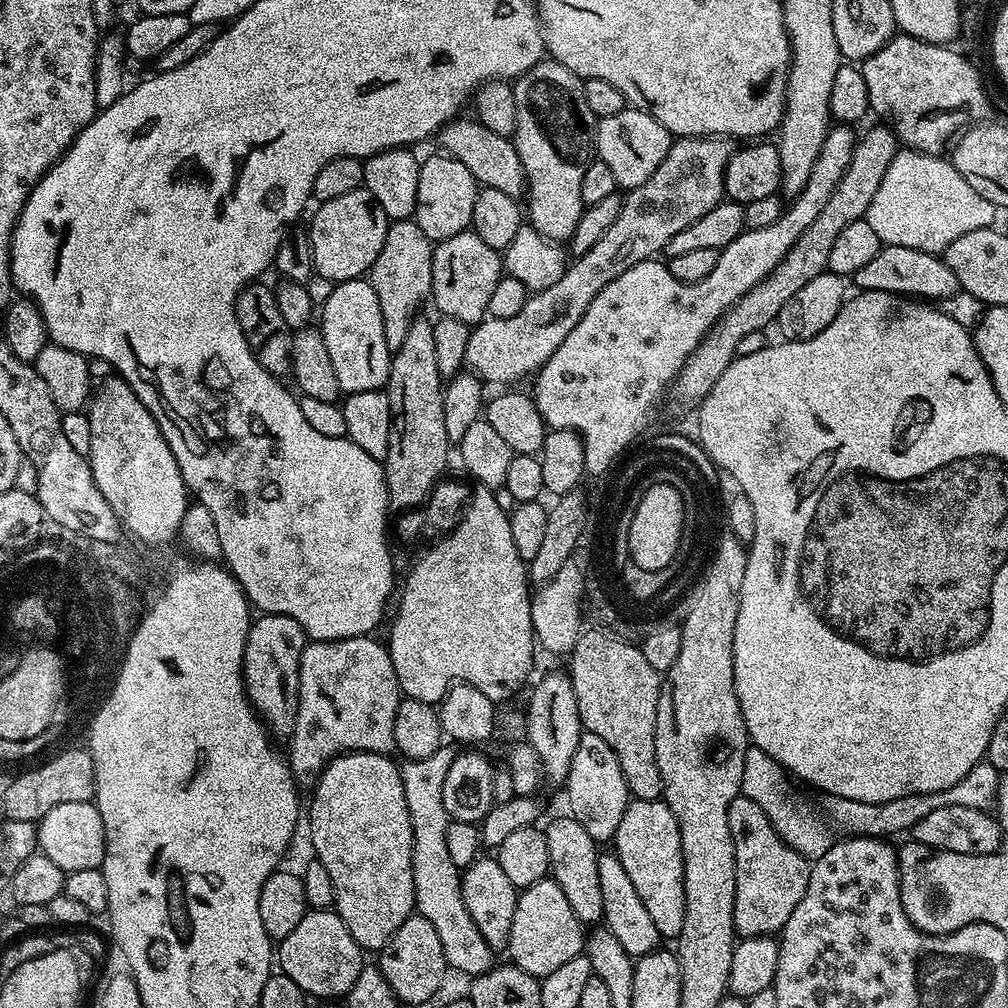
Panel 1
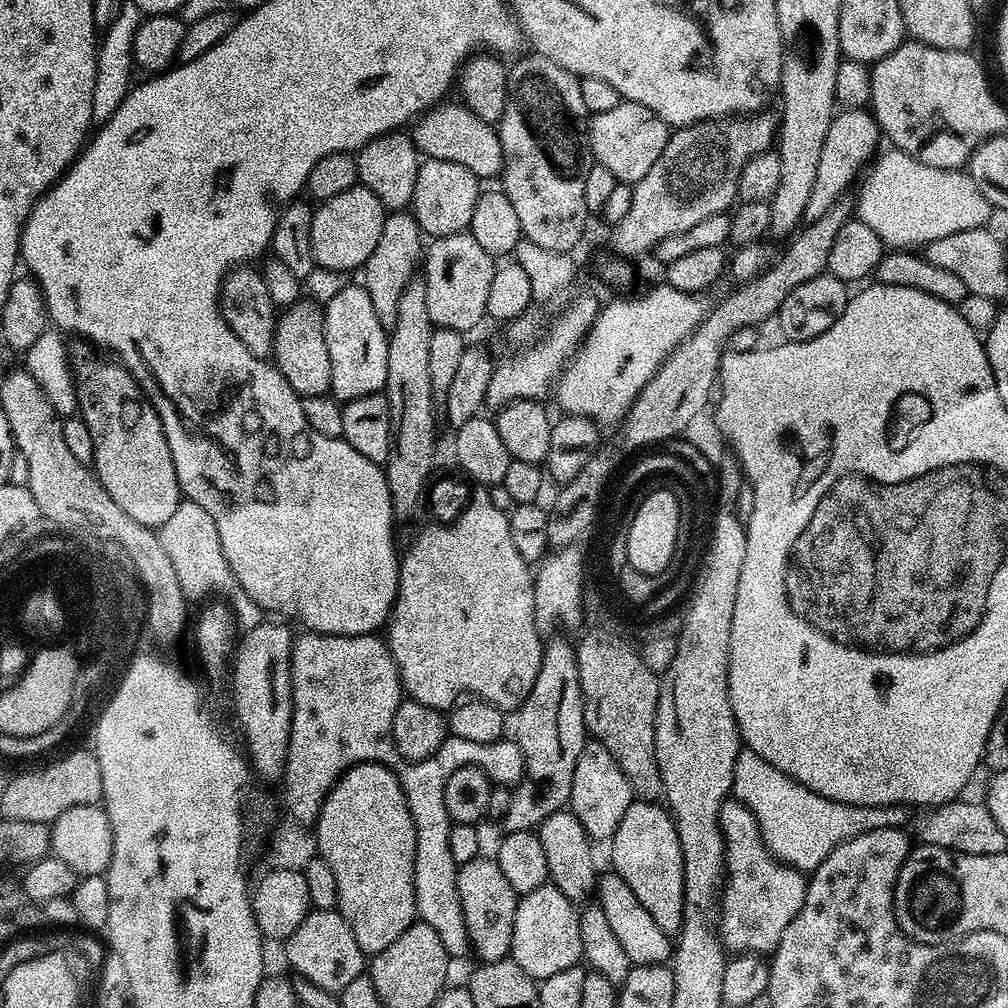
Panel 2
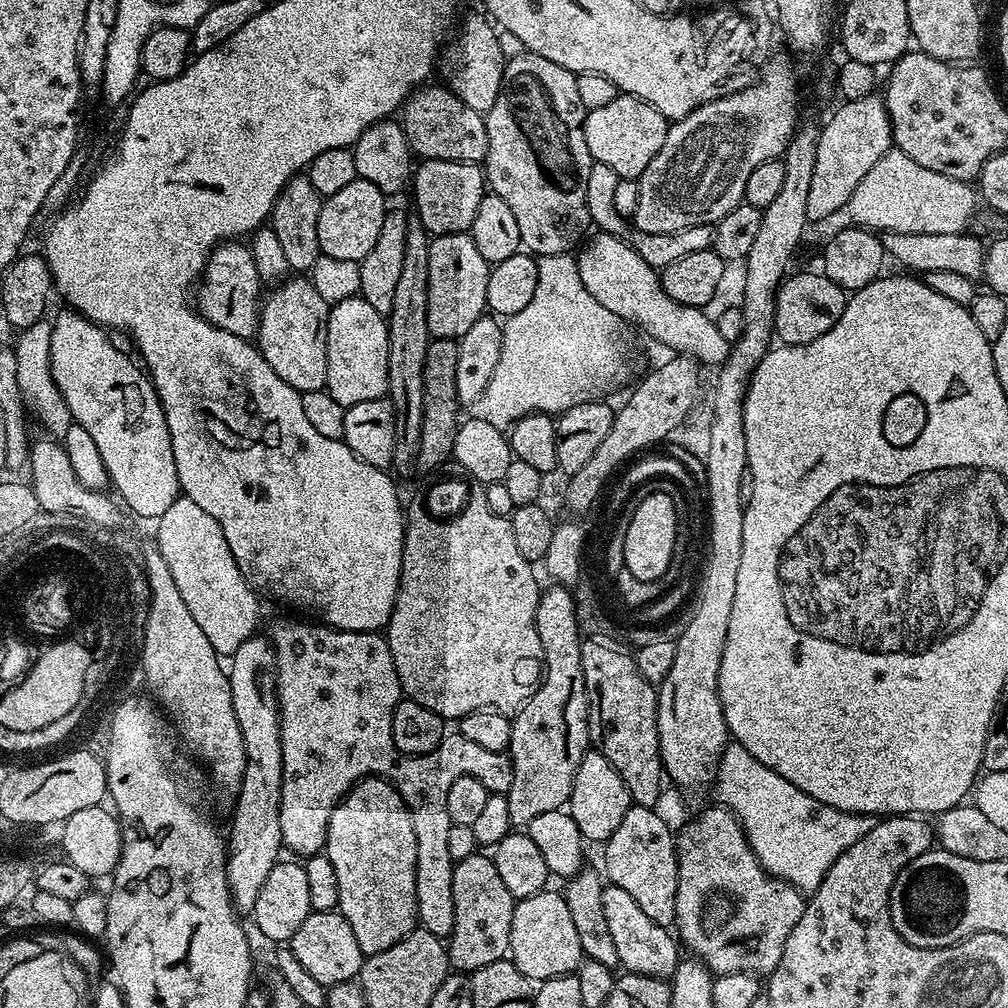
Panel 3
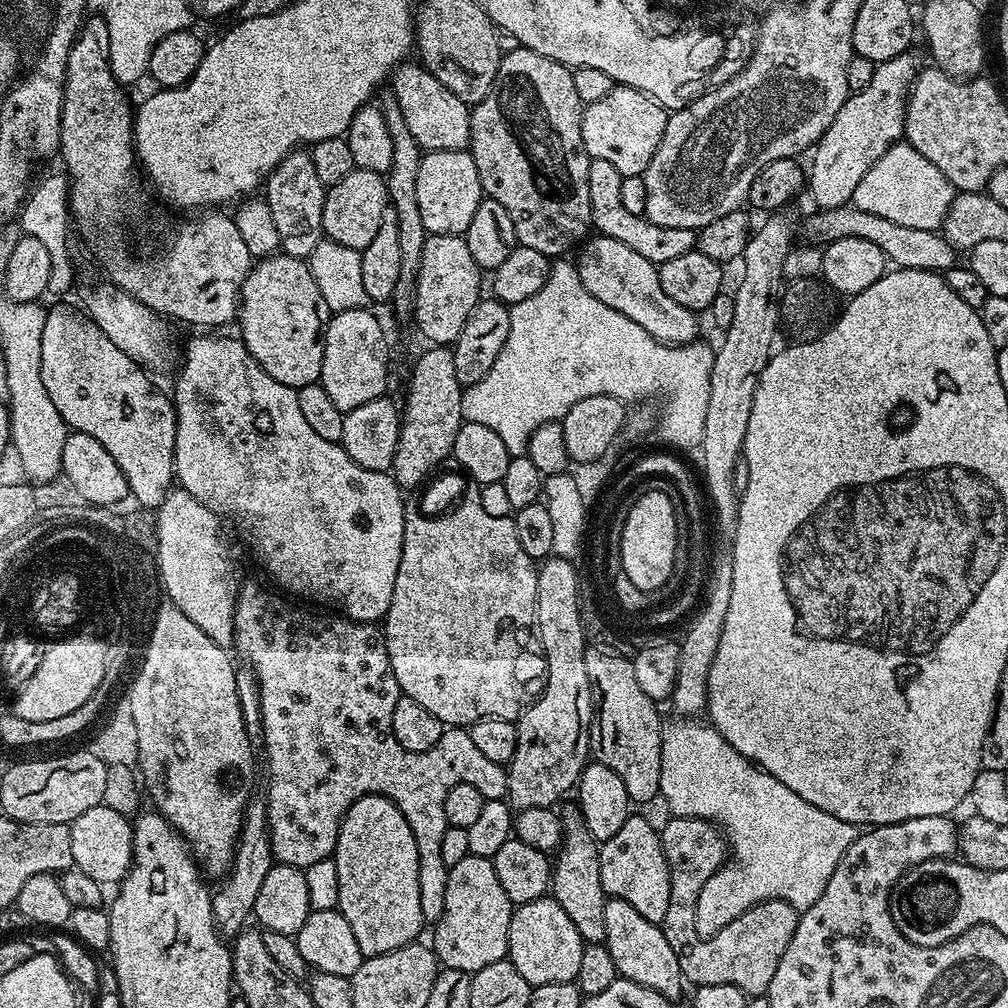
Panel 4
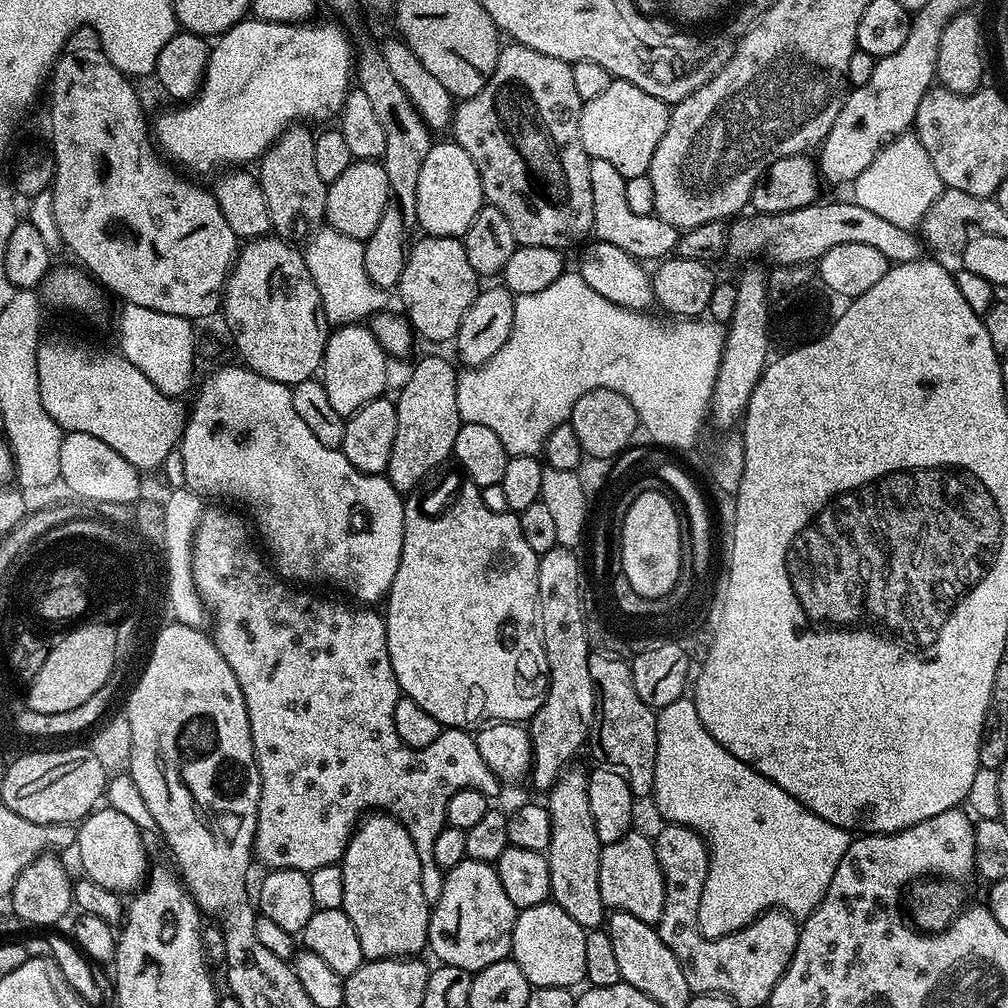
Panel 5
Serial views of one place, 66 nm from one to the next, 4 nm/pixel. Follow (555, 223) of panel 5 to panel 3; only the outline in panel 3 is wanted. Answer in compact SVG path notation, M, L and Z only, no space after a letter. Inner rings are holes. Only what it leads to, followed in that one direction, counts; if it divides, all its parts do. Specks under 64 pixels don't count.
M527 50L521 53L505 63L500 93L484 116L488 149L482 161L482 171L491 195L502 198L502 202L510 206L518 222L520 243L529 253L537 257L568 254L585 239L584 231L590 228L586 178L594 161L584 135L586 110L578 94L576 73L558 66L558 62L550 62L550 58L542 58Z

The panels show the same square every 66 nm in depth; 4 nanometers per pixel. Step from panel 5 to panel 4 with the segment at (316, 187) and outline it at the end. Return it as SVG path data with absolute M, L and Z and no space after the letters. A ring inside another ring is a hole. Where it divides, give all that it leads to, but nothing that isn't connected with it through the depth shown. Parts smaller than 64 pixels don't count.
M308 150L291 152L266 181L266 199L270 214L274 214L274 226L278 226L278 238L283 255L293 256L299 260L312 255L324 236L322 226L322 206L324 205L324 183L314 171L312 153Z

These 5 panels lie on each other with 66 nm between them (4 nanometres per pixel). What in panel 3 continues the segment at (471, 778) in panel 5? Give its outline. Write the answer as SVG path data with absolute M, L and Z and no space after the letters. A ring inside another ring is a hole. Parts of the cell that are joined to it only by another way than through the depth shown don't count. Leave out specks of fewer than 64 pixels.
M315 622L316 624L280 624L270 633L272 648L276 652L276 697L280 703L280 733L282 734L282 790L281 790L281 838L283 847L289 852L300 858L307 858L325 851L328 843L328 823L332 809L344 799L346 793L366 776L378 776L388 780L402 794L406 806L412 815L414 822L414 834L416 835L416 845L418 846L418 858L416 859L416 899L419 904L418 924L419 927L426 929L430 934L447 938L451 936L454 930L454 910L452 909L452 894L449 889L452 887L452 869L454 862L450 858L450 826L452 819L450 814L446 814L446 794L450 794L450 786L458 782L458 778L469 776L478 778L482 786L490 794L506 794L510 790L512 781L512 757L507 751L495 752L494 750L485 750L483 746L478 746L478 742L470 742L470 738L459 734L446 734L442 738L440 745L432 752L427 752L421 756L407 756L402 754L394 746L394 734L390 730L390 722L394 714L394 706L402 698L402 689L400 679L394 666L394 658L390 654L390 646L387 639L379 631L375 632L342 632L338 628L329 626L324 622Z

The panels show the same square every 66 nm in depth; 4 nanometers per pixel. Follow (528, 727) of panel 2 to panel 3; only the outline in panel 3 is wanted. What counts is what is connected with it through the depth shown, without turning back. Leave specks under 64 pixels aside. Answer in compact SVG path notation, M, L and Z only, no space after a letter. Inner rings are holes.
M545 587L540 594L536 611L536 629L544 651L544 671L535 694L527 700L512 720L512 737L506 749L512 757L512 781L506 793L510 806L510 818L513 825L526 826L538 814L558 811L567 805L574 774L582 762L585 752L589 751L588 739L588 695L584 685L582 670L582 633L576 619L576 598L567 587Z

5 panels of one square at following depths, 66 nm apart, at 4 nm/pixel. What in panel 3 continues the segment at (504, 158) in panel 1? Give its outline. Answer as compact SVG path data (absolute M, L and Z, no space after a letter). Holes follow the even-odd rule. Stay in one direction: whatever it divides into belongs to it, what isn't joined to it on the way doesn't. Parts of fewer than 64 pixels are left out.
M431 84L417 88L402 105L402 127L413 153L421 161L453 160L463 164L483 161L488 149L484 116L470 110L451 88Z

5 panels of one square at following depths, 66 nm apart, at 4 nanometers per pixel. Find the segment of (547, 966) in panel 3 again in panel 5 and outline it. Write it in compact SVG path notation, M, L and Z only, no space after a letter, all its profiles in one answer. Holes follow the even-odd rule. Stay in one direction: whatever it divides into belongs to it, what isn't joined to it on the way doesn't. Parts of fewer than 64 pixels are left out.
M545 902L538 906L530 906L529 908L519 909L516 913L516 921L514 922L514 934L512 935L511 959L515 960L518 970L522 970L522 974L526 974L529 984L533 988L538 986L562 986L563 988L575 989L576 983L581 983L586 974L586 932L585 929L578 926L578 922L574 922L574 918L570 918L570 914L566 914L566 910L562 910L555 902Z

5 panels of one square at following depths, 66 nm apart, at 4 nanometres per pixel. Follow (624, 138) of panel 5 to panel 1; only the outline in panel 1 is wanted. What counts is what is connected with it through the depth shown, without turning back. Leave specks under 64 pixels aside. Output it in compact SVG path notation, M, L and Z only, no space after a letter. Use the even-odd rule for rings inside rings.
M626 106L618 114L610 114L610 118L599 118L594 128L594 152L606 166L610 166L617 185L621 189L641 188L658 170L658 165L666 158L674 137L671 132L648 112L641 108Z

